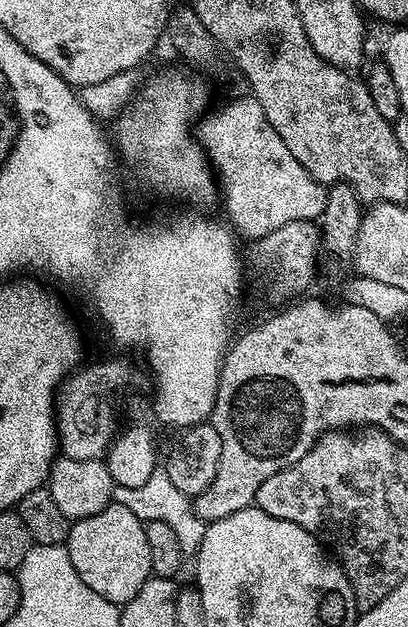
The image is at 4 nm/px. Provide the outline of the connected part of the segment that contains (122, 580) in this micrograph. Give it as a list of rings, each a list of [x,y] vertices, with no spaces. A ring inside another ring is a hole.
[[[116,502],[109,503],[106,509],[94,517],[75,520],[69,526],[64,546],[78,577],[94,593],[116,606],[123,606],[133,599],[152,575],[150,545],[147,544],[145,526],[145,522],[127,507]]]

